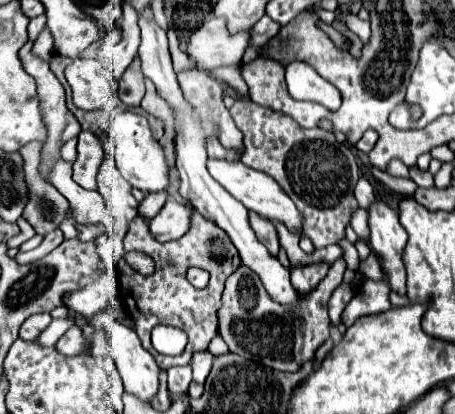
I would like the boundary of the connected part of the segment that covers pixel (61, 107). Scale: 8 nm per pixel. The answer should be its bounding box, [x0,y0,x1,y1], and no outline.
[18,40,80,164]

